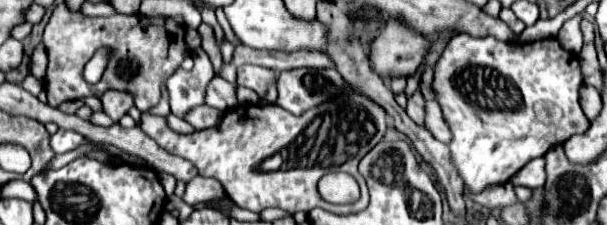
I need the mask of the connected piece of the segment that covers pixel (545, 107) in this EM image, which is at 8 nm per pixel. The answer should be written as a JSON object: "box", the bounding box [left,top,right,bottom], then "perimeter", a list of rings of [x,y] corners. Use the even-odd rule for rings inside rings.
{"box":[433,37,589,193],"perimeter":[[[453,37],[435,67],[433,87],[443,115],[453,131],[449,149],[465,185],[473,193],[479,193],[487,185],[507,183],[531,159],[543,157],[553,143],[563,143],[569,137],[587,131],[589,119],[579,105],[581,85],[583,75],[579,59],[565,51],[557,39],[541,39],[537,43],[505,43],[493,37]]]}

